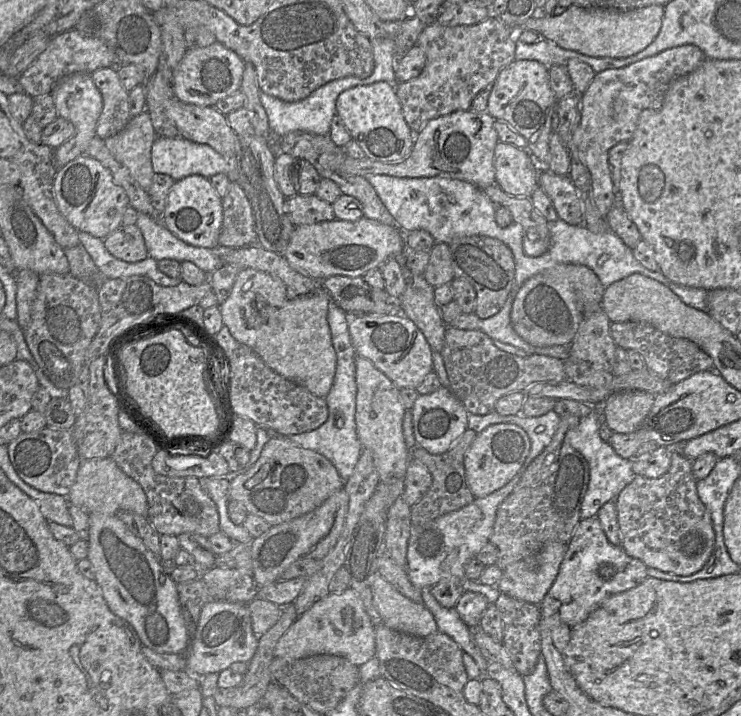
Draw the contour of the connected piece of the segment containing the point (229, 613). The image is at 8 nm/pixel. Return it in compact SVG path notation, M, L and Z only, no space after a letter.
M211 601L203 606L195 633L184 654L187 663L185 671L202 678L209 673L220 673L235 662L249 663L258 643L247 604Z

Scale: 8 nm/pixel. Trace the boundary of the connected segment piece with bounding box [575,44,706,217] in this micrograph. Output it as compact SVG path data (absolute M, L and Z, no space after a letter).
M696 45L676 46L621 68L596 73L580 95L581 119L575 133L575 145L580 159L590 171L594 201L603 217L615 204L617 197L608 160L610 149L620 142L629 141L641 112L661 108L671 85L698 68L705 59L706 55Z

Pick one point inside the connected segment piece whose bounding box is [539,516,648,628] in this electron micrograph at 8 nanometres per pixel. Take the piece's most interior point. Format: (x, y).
(592, 569)

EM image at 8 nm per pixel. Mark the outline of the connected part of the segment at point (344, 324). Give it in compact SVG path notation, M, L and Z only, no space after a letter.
M330 302L327 321L331 332L332 345L336 353L336 373L332 387L325 397L328 407L328 419L315 430L287 436L287 438L304 449L313 450L326 457L336 468L343 481L347 481L354 472L363 447L356 432L356 396L355 358L357 353L352 345L349 333L350 316L334 302Z

